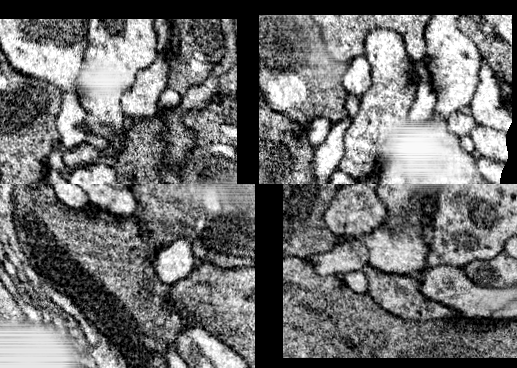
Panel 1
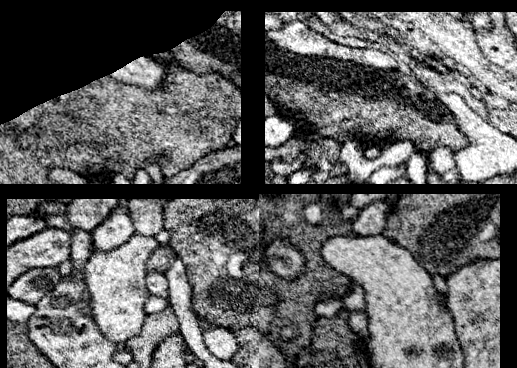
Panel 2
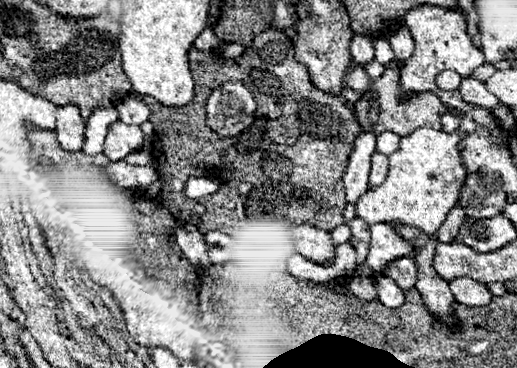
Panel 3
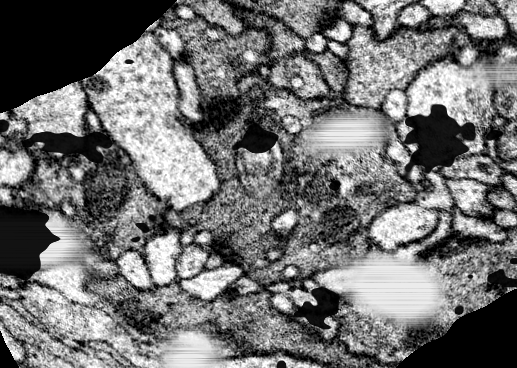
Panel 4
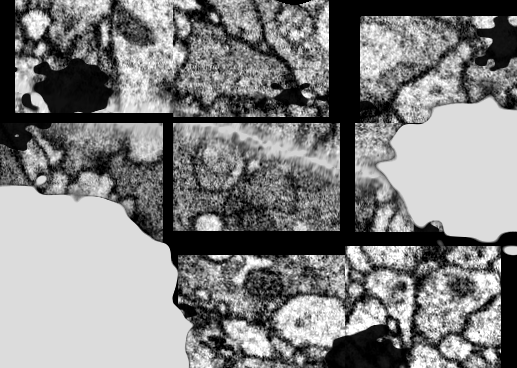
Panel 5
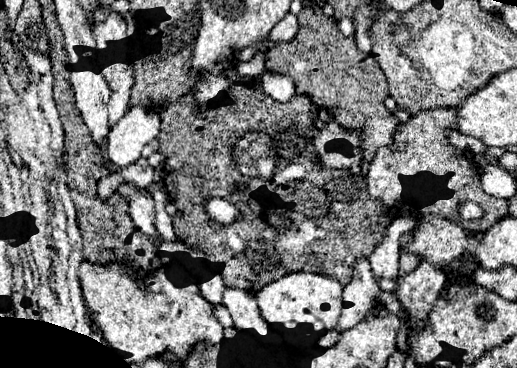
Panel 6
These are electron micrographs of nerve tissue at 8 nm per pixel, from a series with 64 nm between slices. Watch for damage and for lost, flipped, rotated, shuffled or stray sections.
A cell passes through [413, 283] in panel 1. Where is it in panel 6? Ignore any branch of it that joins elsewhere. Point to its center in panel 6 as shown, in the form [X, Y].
[396, 364]

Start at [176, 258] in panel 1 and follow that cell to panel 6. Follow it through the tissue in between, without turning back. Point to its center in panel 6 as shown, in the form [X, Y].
[245, 312]

